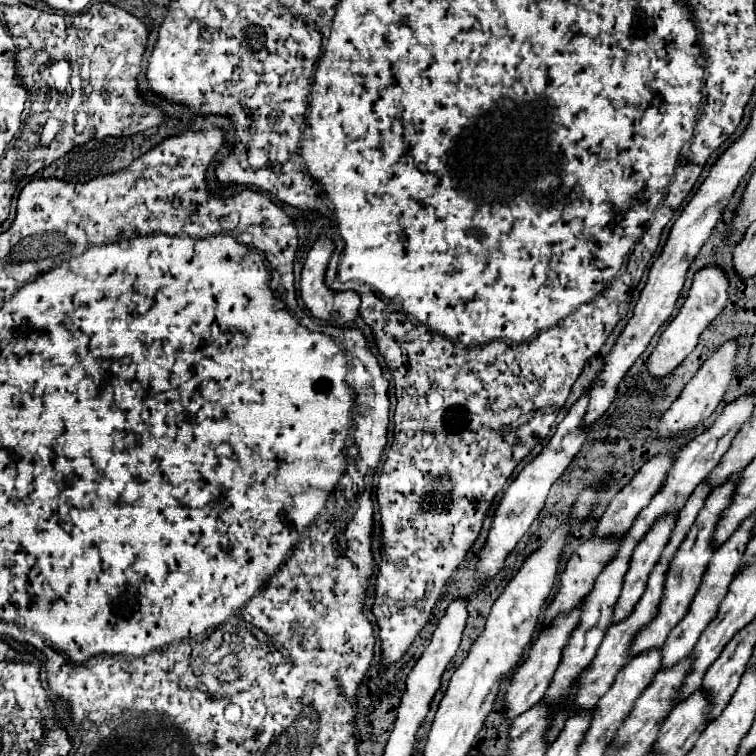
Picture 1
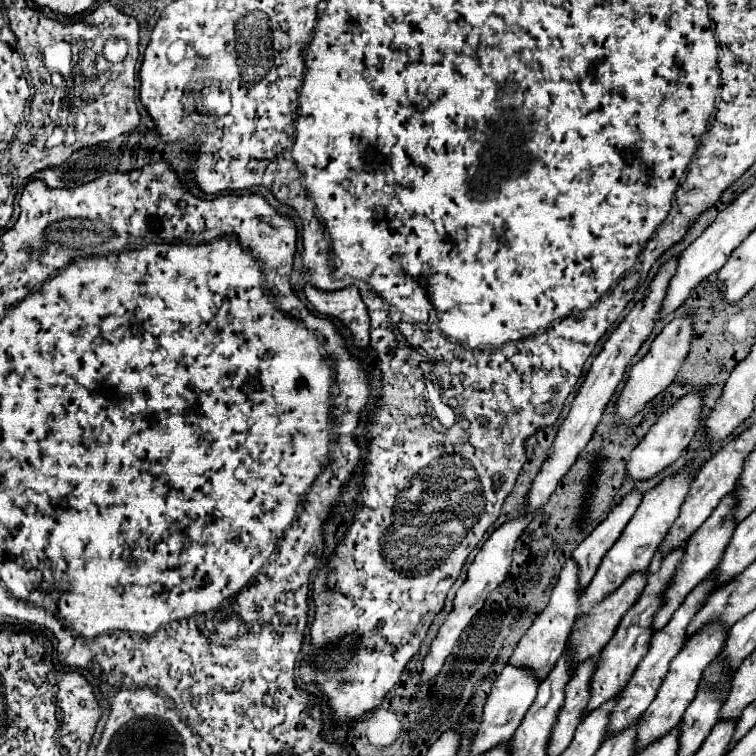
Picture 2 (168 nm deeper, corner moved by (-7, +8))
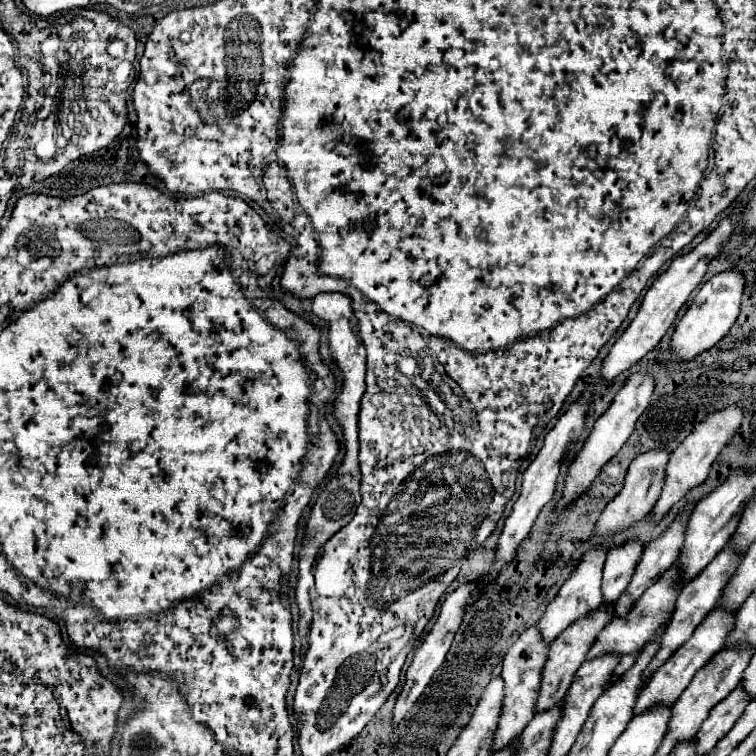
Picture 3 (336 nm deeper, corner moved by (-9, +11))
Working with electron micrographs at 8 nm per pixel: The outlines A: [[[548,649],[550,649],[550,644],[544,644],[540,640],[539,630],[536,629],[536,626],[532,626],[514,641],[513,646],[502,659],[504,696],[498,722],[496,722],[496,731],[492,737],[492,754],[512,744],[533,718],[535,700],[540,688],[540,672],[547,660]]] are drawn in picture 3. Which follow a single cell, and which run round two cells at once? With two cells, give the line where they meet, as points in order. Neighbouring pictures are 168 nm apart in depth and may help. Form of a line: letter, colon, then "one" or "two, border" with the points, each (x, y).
A: one

